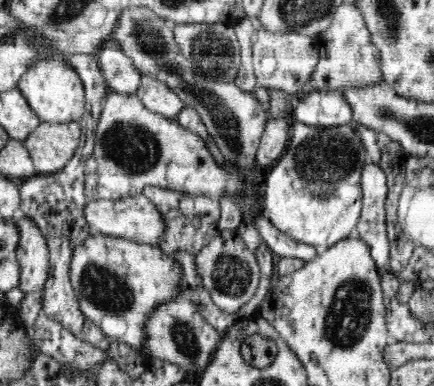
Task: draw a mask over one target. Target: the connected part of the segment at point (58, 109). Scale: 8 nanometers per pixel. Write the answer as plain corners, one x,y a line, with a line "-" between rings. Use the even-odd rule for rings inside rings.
38,59
19,78
17,87
41,122
67,123
79,121
86,110
85,87
68,59

